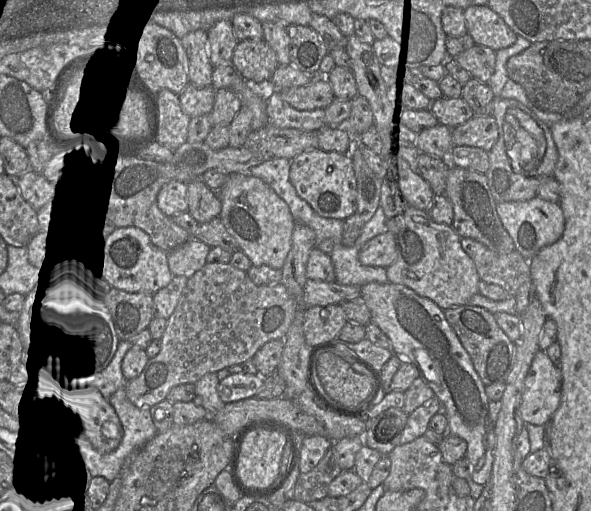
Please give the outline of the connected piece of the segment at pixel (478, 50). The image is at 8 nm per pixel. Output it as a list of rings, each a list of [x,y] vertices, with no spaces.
[[[475,44],[455,58],[473,78],[489,82],[495,70],[496,53],[490,47]]]

